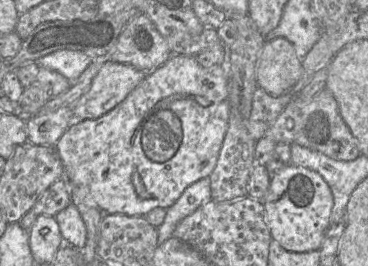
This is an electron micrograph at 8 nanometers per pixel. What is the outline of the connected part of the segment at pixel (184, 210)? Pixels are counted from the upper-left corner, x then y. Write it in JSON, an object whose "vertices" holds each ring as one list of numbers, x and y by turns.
{"vertices":[[209,177,189,185,178,200,166,210,163,223,157,228,158,245,173,236,177,224,211,200]]}

